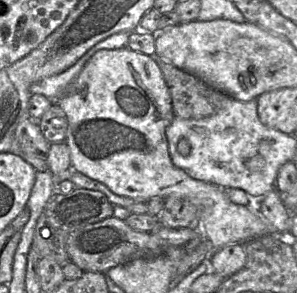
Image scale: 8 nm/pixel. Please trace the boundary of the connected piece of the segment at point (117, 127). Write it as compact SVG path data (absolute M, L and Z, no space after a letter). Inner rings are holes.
M129 47L100 50L87 61L77 78L62 96L54 100L54 103L57 103L67 116L68 129L65 142L70 148L71 168L103 183L115 194L129 197L136 202L169 196L188 199L200 208L200 231L203 238L209 241L211 257L216 250L226 245L244 244L271 233L258 212L234 204L224 189L193 179L173 164L166 138L166 129L174 118L171 95L153 57L135 52Z

